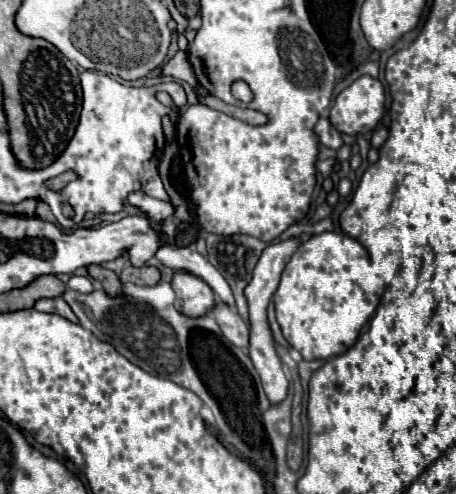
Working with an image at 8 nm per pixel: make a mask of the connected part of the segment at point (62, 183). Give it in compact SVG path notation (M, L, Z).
M67 171L55 178L52 178L46 182L46 186L54 191L61 191L70 181L75 178L73 171Z

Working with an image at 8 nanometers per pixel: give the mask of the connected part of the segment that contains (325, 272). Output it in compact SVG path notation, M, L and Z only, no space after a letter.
M337 232L313 234L291 256L289 264L283 270L279 288L273 294L277 322L283 330L285 340L295 350L299 350L305 360L327 360L331 356L337 356L349 350L357 342L361 330L371 320L383 290L385 290L383 276L373 268L367 250L355 238L347 234L337 234Z

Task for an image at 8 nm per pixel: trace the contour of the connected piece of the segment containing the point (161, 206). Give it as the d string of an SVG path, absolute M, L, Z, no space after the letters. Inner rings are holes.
M133 192L133 194L129 194L129 204L145 210L147 216L149 216L149 220L151 220L151 224L153 224L153 228L157 228L157 230L161 230L159 222L173 214L173 206L171 206L169 202L155 200L155 198L151 198L151 196L145 196L143 192Z

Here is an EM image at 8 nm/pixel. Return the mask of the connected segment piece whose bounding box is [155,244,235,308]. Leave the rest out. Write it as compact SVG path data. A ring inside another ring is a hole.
M165 244L157 250L155 258L171 268L171 270L181 270L181 272L189 272L197 278L201 278L203 282L207 282L211 286L211 290L221 298L221 302L225 302L229 308L235 308L235 300L233 300L233 292L227 284L227 280L221 276L221 272L217 268L213 268L213 264L207 262L205 256L201 256L193 246L185 246L185 248L177 248L173 244Z

